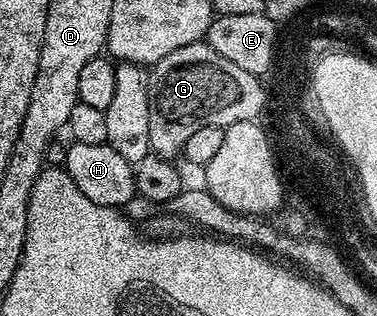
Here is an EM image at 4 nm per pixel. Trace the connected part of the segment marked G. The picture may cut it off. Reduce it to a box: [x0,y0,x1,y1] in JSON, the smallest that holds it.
[150,41,261,160]

